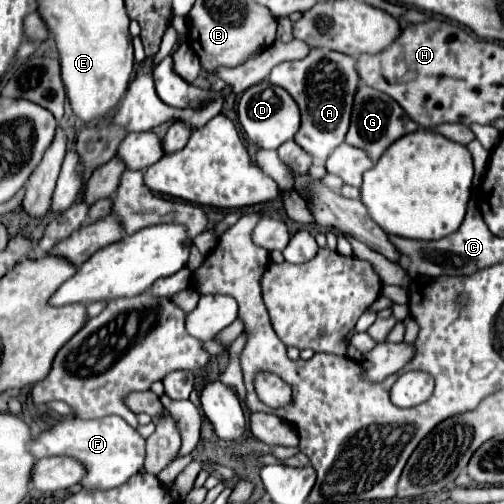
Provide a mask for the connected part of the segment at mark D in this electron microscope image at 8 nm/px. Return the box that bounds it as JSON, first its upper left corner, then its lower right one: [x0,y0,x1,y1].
[238,80,300,150]

